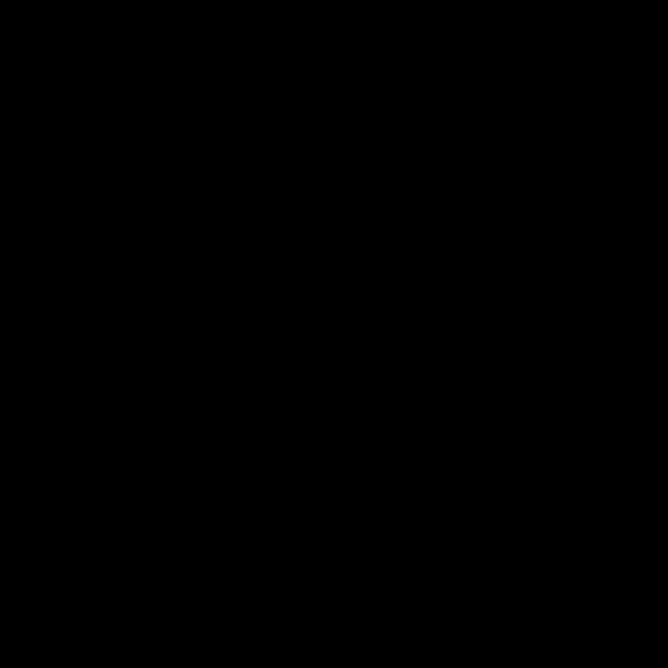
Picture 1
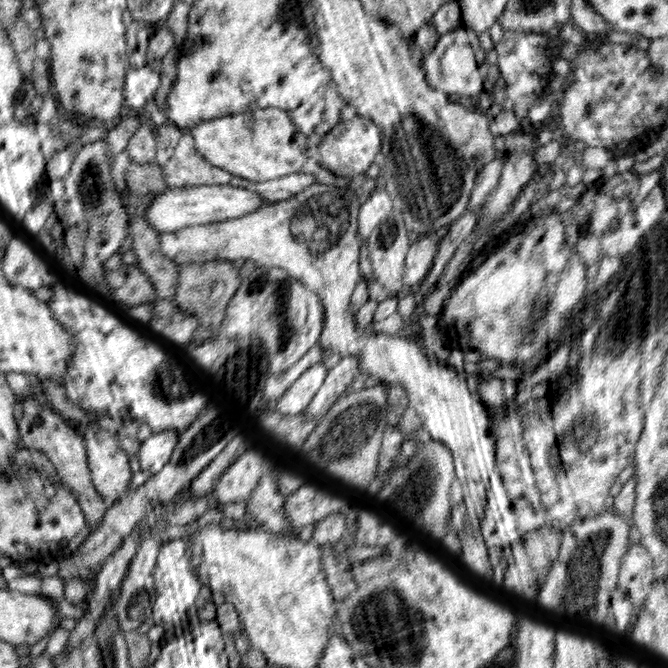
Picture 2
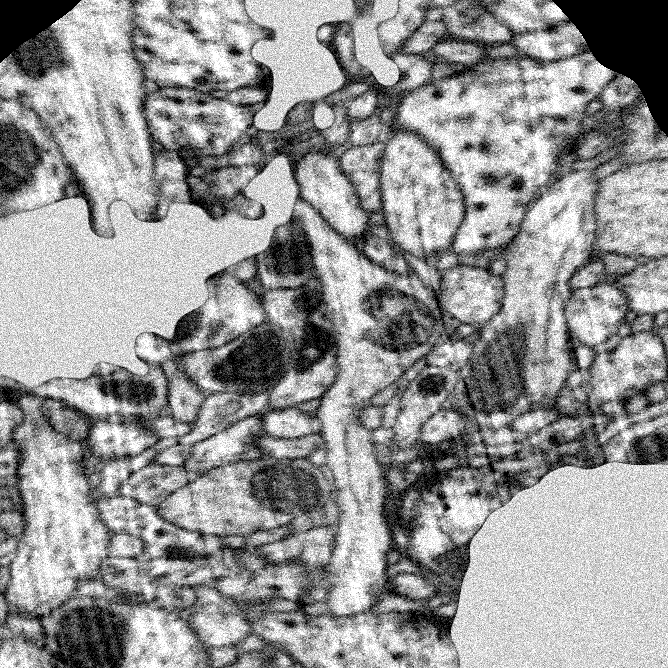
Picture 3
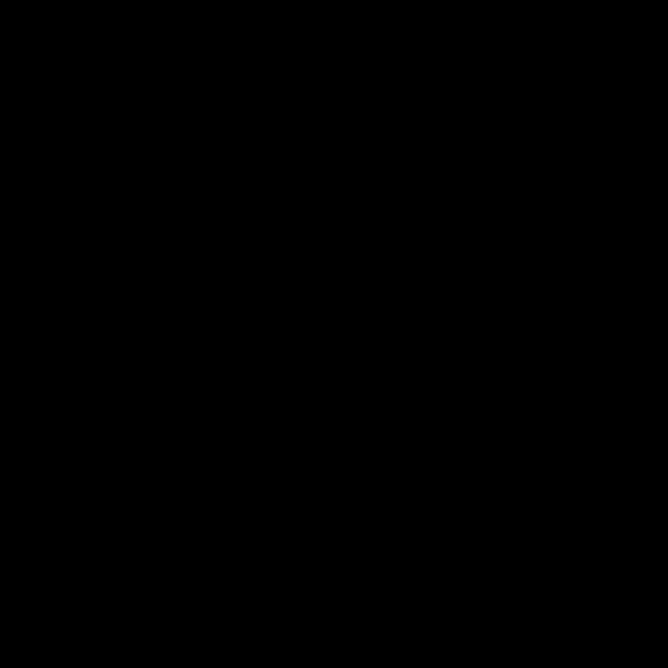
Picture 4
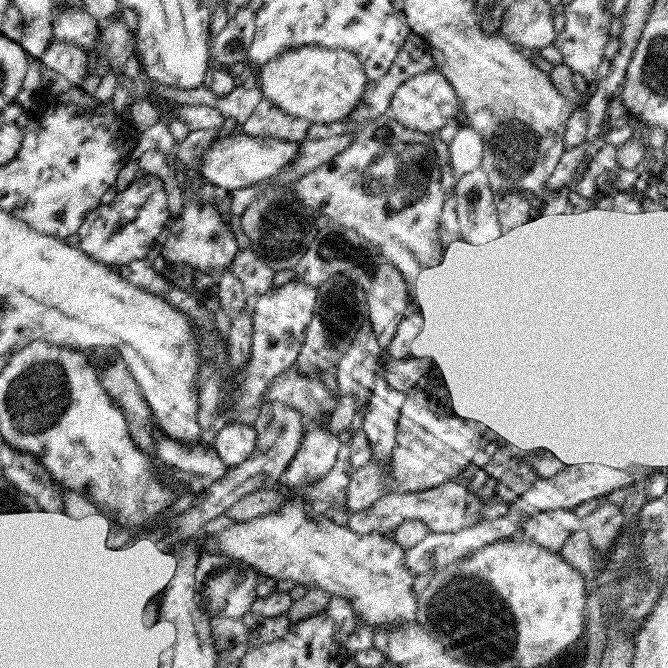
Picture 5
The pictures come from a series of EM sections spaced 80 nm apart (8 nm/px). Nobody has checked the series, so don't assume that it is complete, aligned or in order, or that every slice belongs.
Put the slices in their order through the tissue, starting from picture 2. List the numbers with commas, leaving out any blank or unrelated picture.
2, 3, 5

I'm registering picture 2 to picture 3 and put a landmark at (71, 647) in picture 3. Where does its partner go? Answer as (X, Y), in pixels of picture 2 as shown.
(369, 638)

